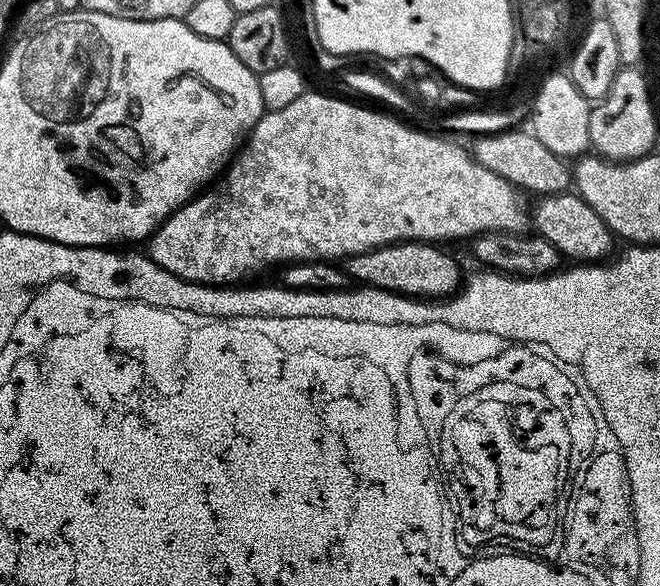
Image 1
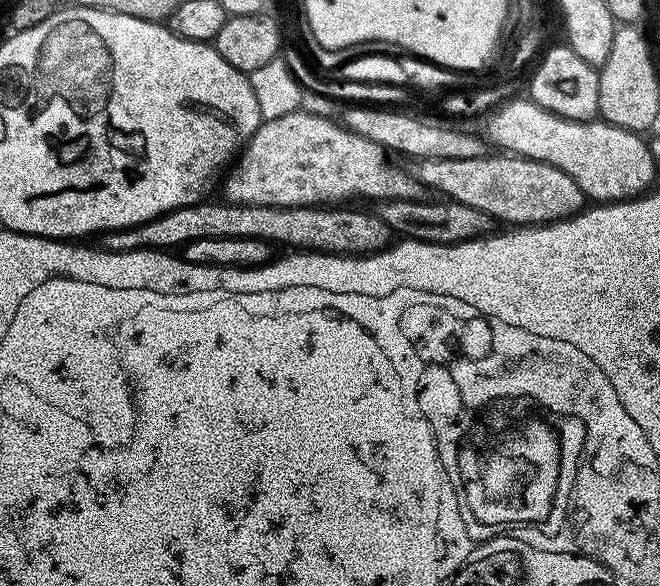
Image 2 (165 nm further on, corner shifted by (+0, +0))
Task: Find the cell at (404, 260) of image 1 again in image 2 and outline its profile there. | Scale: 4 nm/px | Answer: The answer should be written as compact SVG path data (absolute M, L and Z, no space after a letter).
M201 202L182 206L178 210L170 210L150 222L142 222L133 228L119 228L113 232L105 231L99 237L98 244L105 252L139 252L141 250L176 250L186 242L194 242L198 238L262 238L271 240L273 245L285 244L288 250L305 252L327 252L329 256L355 256L379 252L381 248L393 243L394 233L386 222L375 211L359 212L356 206L309 206L306 208L271 208L270 206L254 206L253 204L208 204Z

